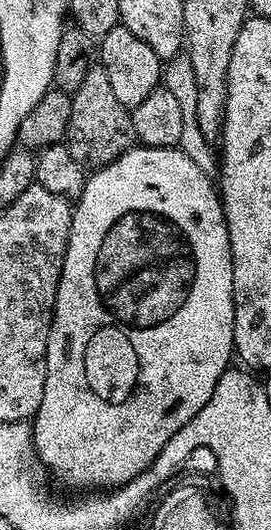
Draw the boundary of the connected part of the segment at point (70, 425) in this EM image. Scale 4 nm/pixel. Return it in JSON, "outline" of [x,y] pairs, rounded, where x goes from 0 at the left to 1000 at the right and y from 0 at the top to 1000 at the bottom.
{"outline":[[[498,274],[435,302],[336,323],[295,372],[277,375],[258,423],[258,445],[244,460],[244,483],[229,498],[229,521],[214,528],[207,579],[192,591],[192,617],[170,657],[170,732],[155,732],[155,762],[133,787],[114,791],[118,836],[148,877],[221,909],[251,917],[299,917],[310,928],[369,928],[387,921],[439,921],[542,887],[613,838],[745,770],[760,755],[790,747],[790,732],[863,675],[863,566],[856,564],[856,462],[827,413],[827,389],[786,338],[753,328],[697,294],[661,279],[616,275]]]}

